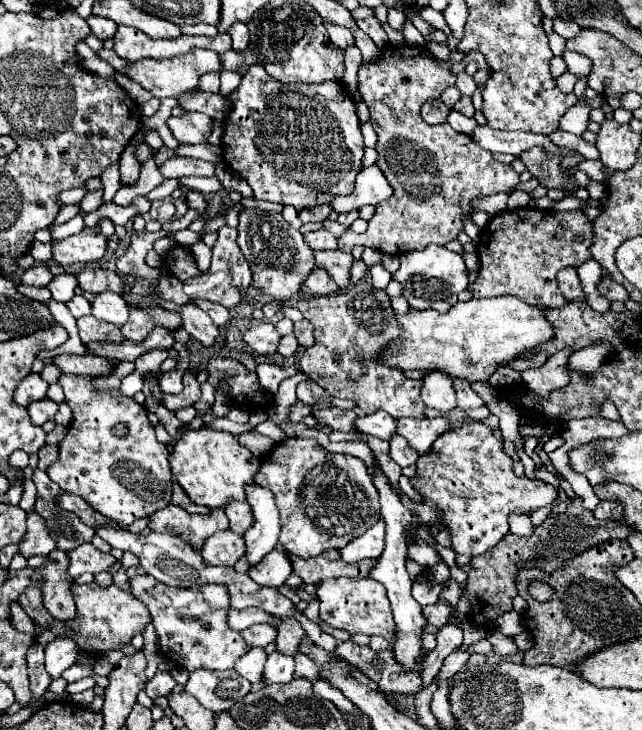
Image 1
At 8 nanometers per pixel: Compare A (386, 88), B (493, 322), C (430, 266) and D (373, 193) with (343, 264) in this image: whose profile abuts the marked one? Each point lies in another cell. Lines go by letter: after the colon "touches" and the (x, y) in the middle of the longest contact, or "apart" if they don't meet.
A: touches (344, 250)
B: apart
C: apart
D: apart

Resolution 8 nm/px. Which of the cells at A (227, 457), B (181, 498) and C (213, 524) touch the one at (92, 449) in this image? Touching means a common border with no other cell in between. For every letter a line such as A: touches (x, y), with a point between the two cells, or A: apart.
A: touches (169, 463)
B: touches (172, 492)
C: touches (158, 509)

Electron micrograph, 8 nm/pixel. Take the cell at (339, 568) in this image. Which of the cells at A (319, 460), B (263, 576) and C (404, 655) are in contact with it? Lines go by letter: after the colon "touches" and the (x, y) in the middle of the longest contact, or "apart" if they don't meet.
A: touches (314, 556)
B: touches (291, 562)
C: touches (371, 567)

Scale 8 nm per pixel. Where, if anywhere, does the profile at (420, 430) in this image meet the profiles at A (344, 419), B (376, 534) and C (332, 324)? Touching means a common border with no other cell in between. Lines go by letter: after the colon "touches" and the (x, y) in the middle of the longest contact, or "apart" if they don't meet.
A: apart
B: apart
C: touches (411, 416)

